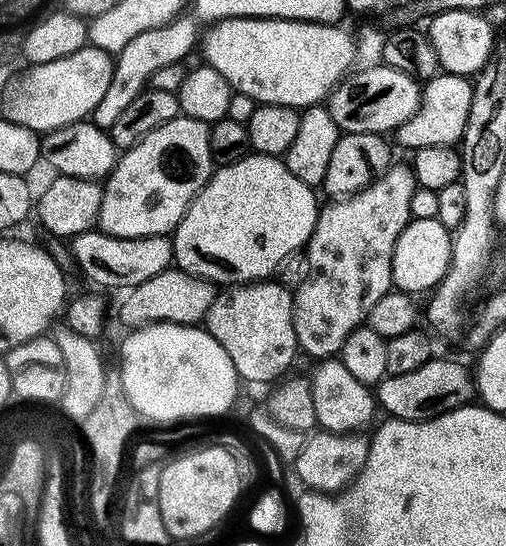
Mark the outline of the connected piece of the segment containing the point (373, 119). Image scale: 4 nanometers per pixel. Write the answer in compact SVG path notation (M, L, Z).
M376 65L369 66L366 70L354 69L341 79L339 85L328 96L327 105L331 112L331 120L335 120L335 124L344 133L367 132L388 135L388 130L389 133L395 132L409 120L421 103L422 87L417 79L407 76L407 72L399 72L399 68Z

